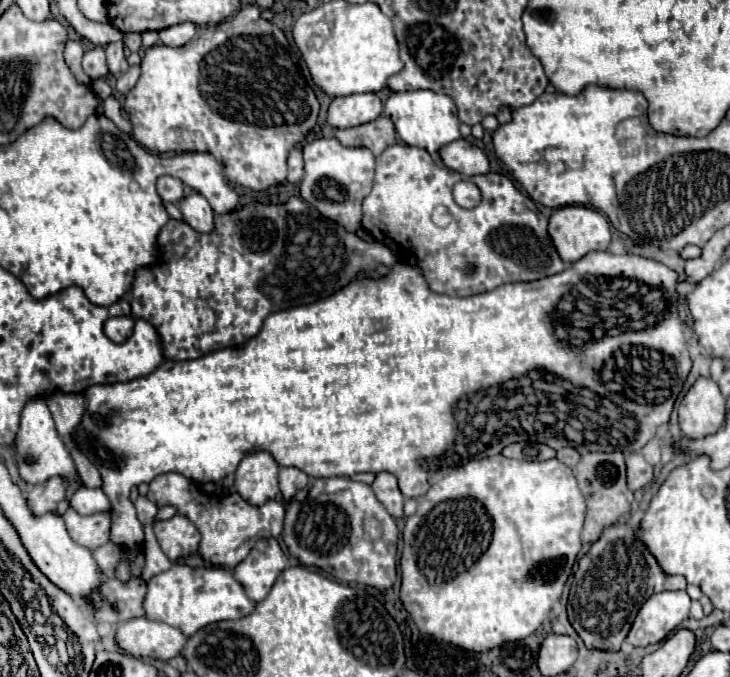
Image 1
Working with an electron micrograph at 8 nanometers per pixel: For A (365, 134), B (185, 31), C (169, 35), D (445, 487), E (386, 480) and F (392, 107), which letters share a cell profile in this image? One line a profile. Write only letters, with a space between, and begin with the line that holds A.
A
B C
D
E
F

